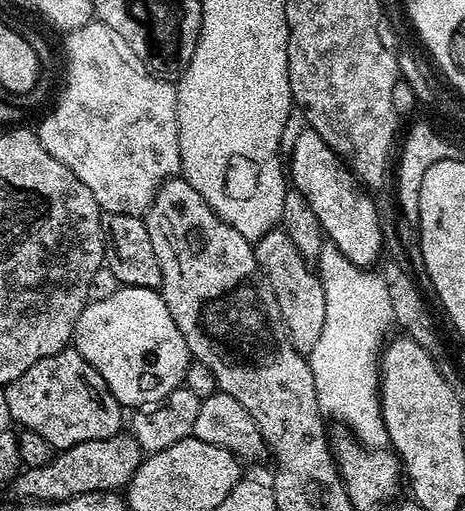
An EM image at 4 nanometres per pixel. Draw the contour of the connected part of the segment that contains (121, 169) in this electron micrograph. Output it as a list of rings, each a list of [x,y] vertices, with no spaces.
[[[92,19],[84,27],[65,34],[66,86],[58,106],[36,129],[40,143],[52,159],[60,159],[96,195],[96,203],[107,214],[145,214],[158,186],[181,170],[178,146],[178,91],[169,80],[155,75],[103,21]]]

